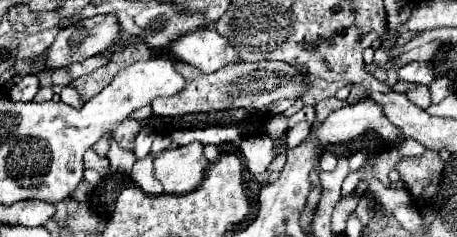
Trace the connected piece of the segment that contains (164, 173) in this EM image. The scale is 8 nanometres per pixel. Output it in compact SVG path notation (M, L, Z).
M189 143L183 147L173 147L163 151L159 157L155 157L155 175L163 183L165 193L189 193L199 187L203 181L205 169L209 167L209 161L203 155L203 145L201 143Z

